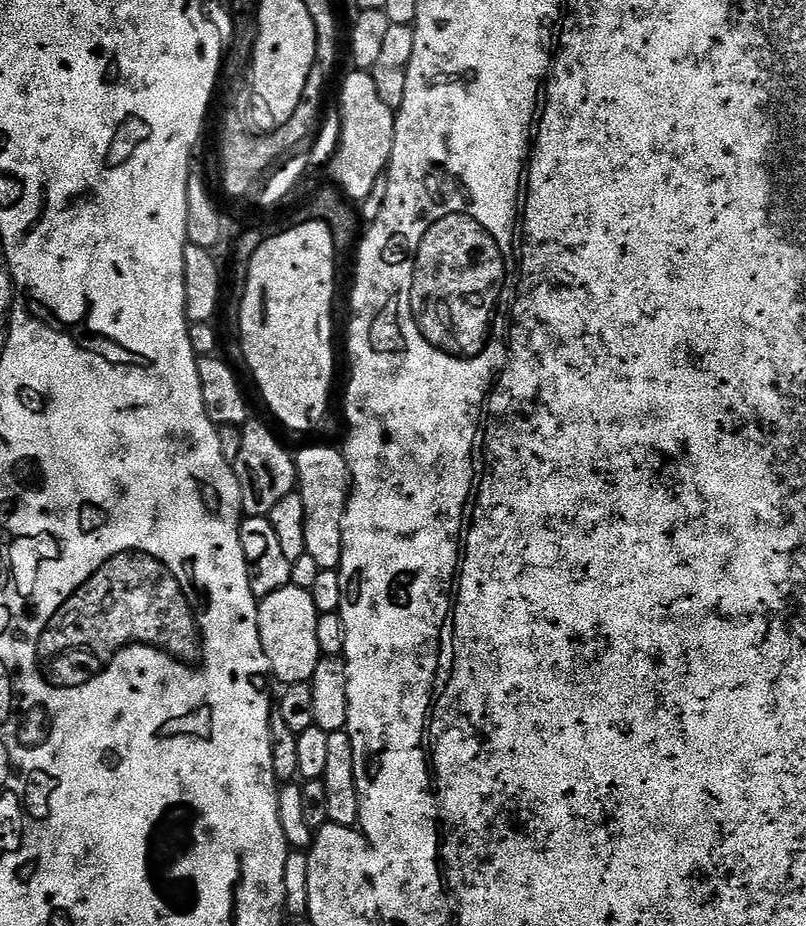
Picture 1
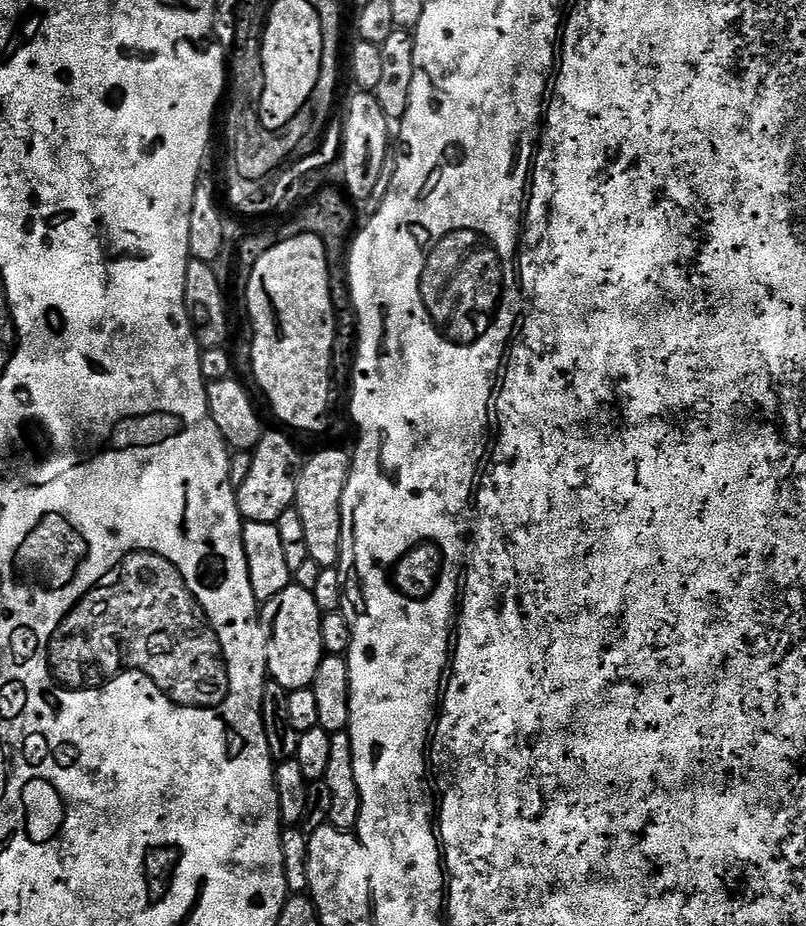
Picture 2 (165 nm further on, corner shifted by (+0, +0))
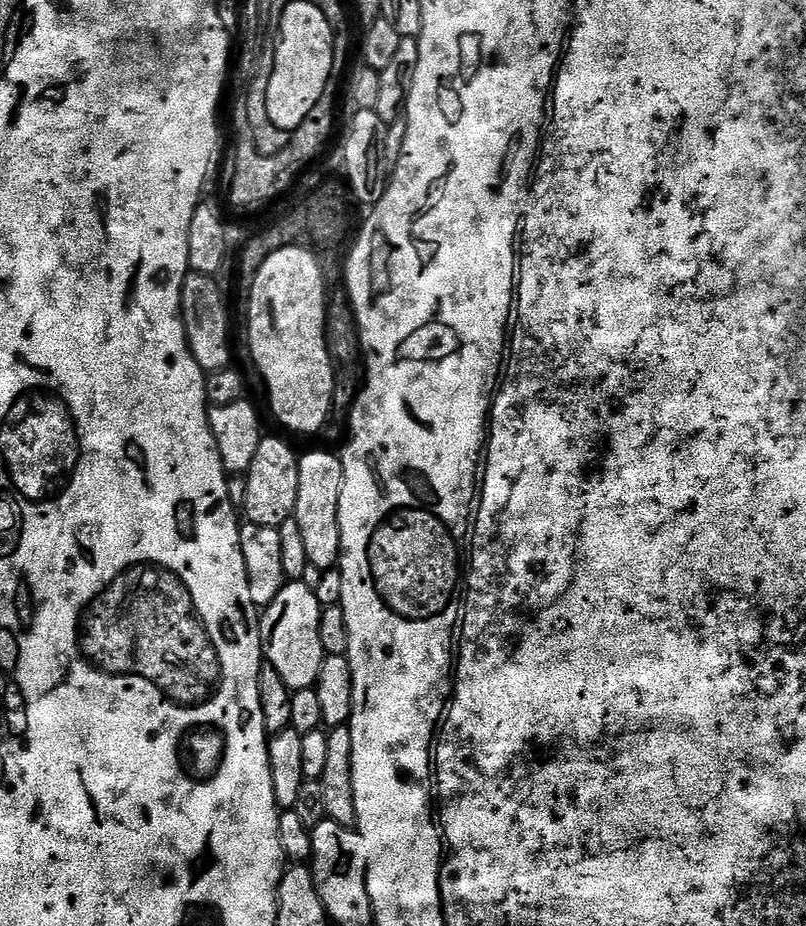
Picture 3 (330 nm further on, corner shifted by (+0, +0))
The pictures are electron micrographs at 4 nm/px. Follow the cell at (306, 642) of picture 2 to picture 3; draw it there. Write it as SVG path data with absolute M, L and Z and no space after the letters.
M301 582L285 583L284 588L263 609L261 620L258 620L258 640L262 645L262 656L267 663L278 670L282 682L293 692L303 688L315 688L316 679L320 677L322 662L325 658L322 638L320 637L321 606L315 591Z

